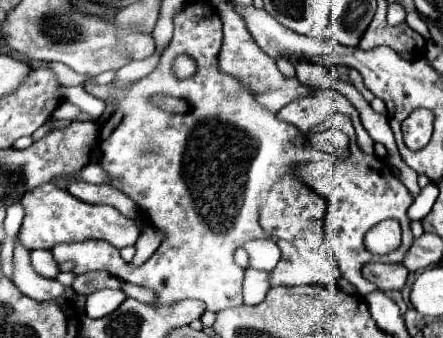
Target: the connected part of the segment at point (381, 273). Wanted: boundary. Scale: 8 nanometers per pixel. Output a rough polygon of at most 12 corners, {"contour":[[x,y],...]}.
{"contour":[[368,263],[362,271],[382,291],[402,291],[404,265]]}

